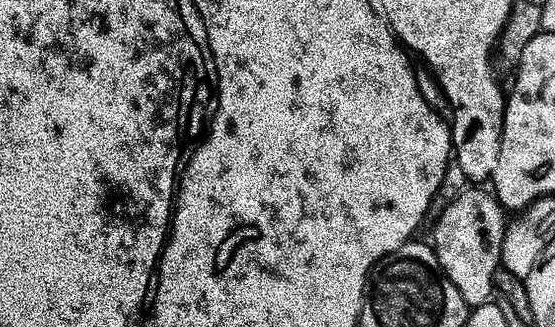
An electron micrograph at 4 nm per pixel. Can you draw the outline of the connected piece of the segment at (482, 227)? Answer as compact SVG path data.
M479 186L468 189L452 202L451 208L444 210L435 228L433 247L449 282L461 290L461 298L465 298L468 309L474 310L492 303L495 275L500 274L503 268L502 246L506 240L509 216L506 208L490 191Z

